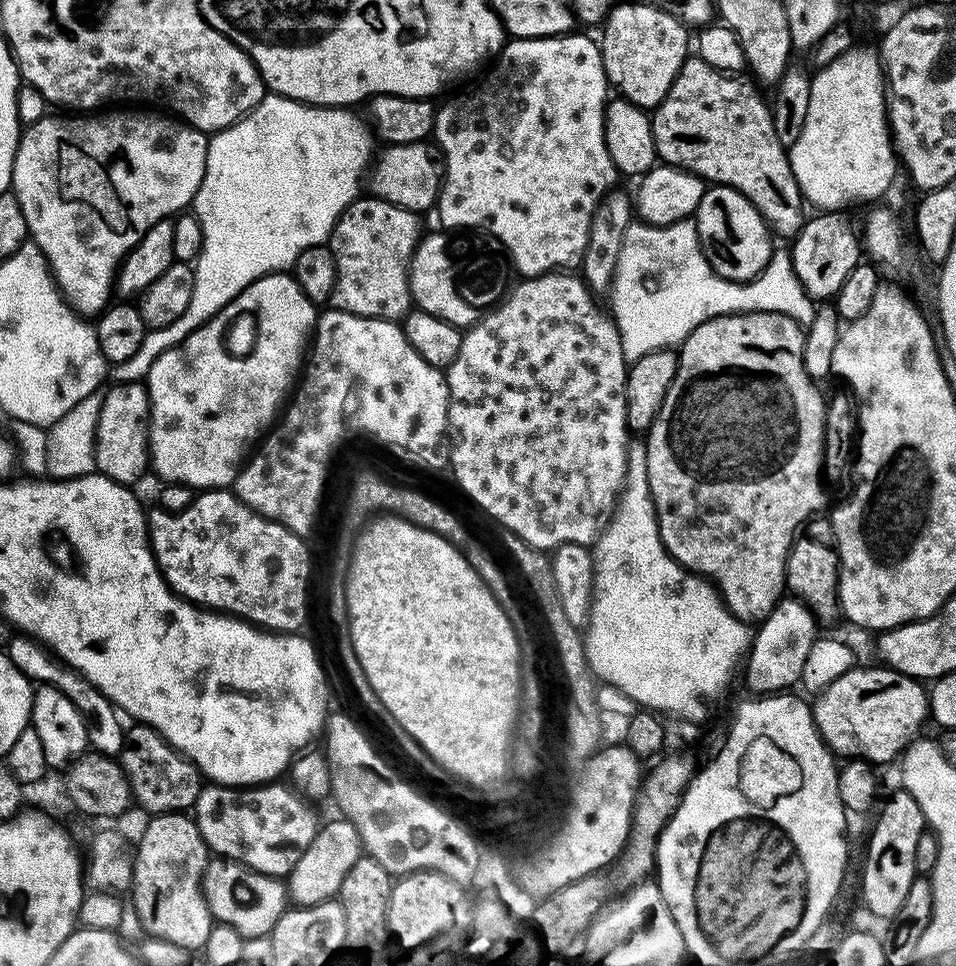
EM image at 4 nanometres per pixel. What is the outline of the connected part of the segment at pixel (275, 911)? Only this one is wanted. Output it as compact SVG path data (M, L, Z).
M209 859L204 871L204 897L212 911L213 921L234 926L245 941L252 942L259 936L271 937L272 927L290 907L285 881L279 876L259 873L237 860Z

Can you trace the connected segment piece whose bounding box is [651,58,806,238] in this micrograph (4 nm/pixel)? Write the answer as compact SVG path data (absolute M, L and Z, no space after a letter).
M688 58L684 61L673 84L669 88L664 101L657 105L651 113L652 118L652 133L654 134L654 146L656 147L656 155L665 165L674 168L683 168L687 172L692 172L696 176L701 176L706 182L711 182L716 186L727 186L736 188L748 199L748 201L760 211L760 215L764 217L768 223L769 229L777 237L788 236L795 238L800 233L801 228L806 223L806 215L804 216L804 208L806 209L806 201L803 191L800 189L798 178L792 173L791 162L789 160L789 149L778 138L776 133L776 124L772 120L772 109L769 101L764 101L758 93L752 92L752 84L748 80L739 80L741 77L736 74L729 74L727 71L720 71L712 65L699 58Z

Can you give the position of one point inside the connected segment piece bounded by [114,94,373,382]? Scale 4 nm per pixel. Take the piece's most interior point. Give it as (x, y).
(276, 182)

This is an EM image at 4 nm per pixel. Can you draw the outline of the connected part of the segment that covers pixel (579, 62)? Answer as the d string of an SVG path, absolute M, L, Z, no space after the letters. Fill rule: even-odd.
M576 35L539 36L533 40L509 39L495 57L497 60L492 73L473 92L468 92L465 96L450 101L449 104L442 106L440 104L435 109L434 139L436 138L441 150L444 151L440 186L440 193L444 195L444 199L442 205L438 207L438 212L444 215L444 220L447 220L448 224L480 224L480 221L489 220L496 232L499 232L500 236L511 245L512 252L516 253L521 268L527 269L528 278L548 274L553 270L576 270L581 267L588 249L591 218L596 214L600 200L609 191L612 176L617 175L604 137L604 109L607 108L610 99L610 93L608 93L610 83L603 66L601 45L588 36Z

